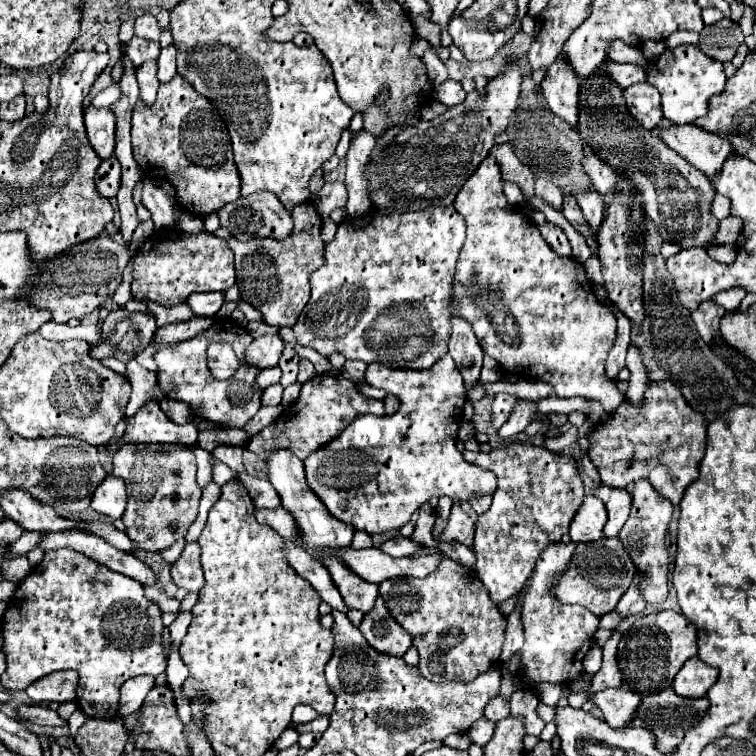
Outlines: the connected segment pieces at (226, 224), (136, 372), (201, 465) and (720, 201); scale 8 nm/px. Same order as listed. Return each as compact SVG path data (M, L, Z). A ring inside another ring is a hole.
M258 191L250 197L240 197L238 201L228 203L226 207L222 207L218 211L218 215L220 215L220 225L224 229L228 229L234 239L240 239L240 241L248 241L248 239L254 239L254 237L284 239L292 233L290 213L284 209L284 205L280 203L280 199L276 195L264 193L264 191Z
M136 359L126 363L126 377L132 385L132 395L130 395L130 401L126 407L126 417L130 417L140 407L144 407L148 401L154 399L154 391L158 387L158 377L156 377L156 373L140 367L136 363Z
M196 447L196 461L198 461L198 485L204 489L210 481L212 481L212 469L214 469L214 463L212 463L212 455L200 447Z
M716 195L716 197L714 197L714 203L712 203L712 215L714 215L716 219L728 217L728 215L730 215L730 201L728 201L726 197Z

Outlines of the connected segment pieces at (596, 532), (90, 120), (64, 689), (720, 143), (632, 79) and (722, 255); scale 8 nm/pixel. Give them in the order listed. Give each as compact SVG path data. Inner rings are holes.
M594 495L584 497L580 511L576 511L576 517L570 525L570 539L574 543L588 543L602 539L602 527L606 523L606 507L600 499Z
M86 107L84 113L84 123L86 123L86 133L100 155L100 159L112 157L114 149L114 129L116 129L116 115L112 113L110 107Z
M58 671L52 675L44 675L42 679L34 681L26 695L36 703L64 703L76 699L78 673L76 671Z
M694 125L670 127L664 131L662 141L690 165L700 169L706 177L718 173L720 165L724 165L726 157L732 151L732 145L726 139Z
M604 61L600 65L602 73L608 73L608 77L612 77L612 81L616 81L622 89L634 85L634 83L642 83L646 81L646 71L638 65L624 65L624 63L616 63L616 61Z
M716 245L708 249L708 255L720 263L732 263L736 261L736 247L734 245Z

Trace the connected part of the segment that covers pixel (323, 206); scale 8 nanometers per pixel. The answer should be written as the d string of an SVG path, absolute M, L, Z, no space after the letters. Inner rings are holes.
M328 181L320 191L318 191L320 199L316 201L316 209L320 213L322 219L328 219L328 215L336 209L336 207L344 207L344 201L348 201L348 191L346 185L342 181Z

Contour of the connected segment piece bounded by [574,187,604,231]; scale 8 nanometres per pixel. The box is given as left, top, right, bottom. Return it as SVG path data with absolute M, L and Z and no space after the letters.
M592 187L592 189L586 189L586 191L580 191L580 193L574 193L578 205L582 207L582 213L584 217L588 219L590 227L596 231L600 221L602 221L602 211L604 211L604 203L602 203L602 195Z

